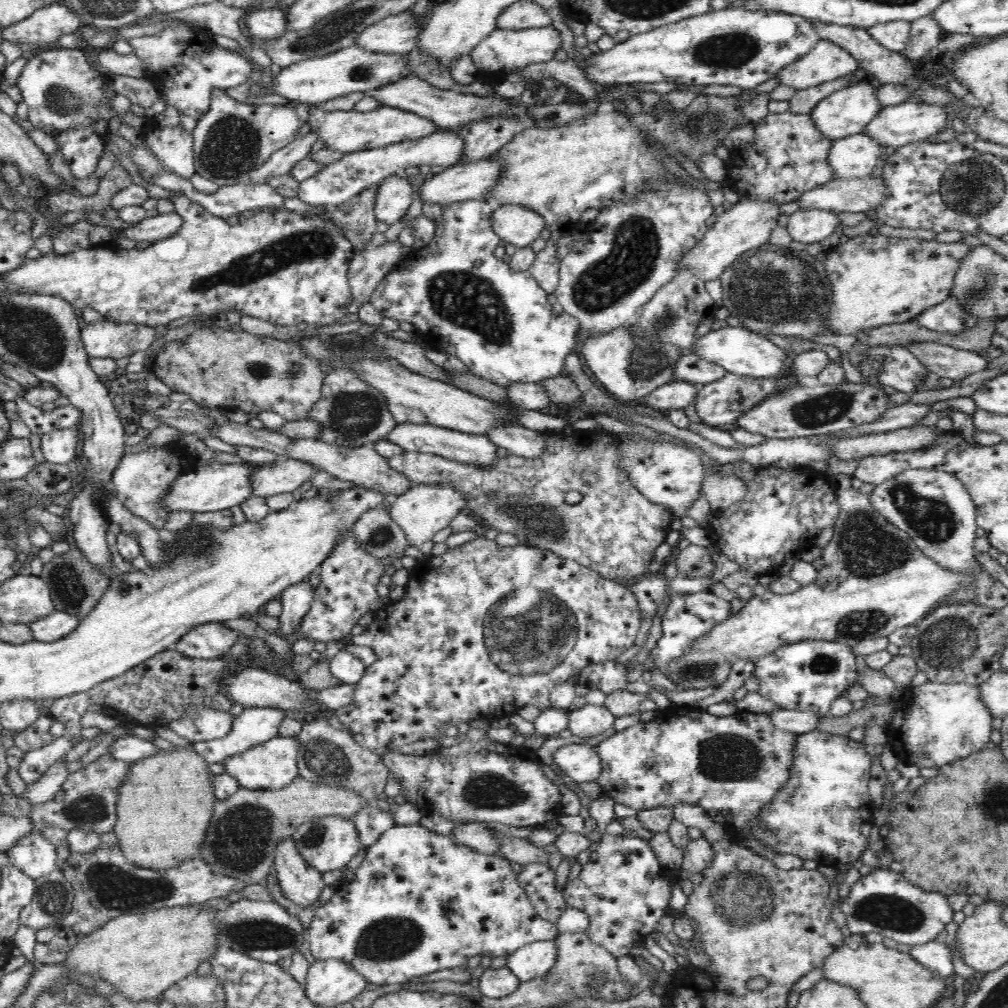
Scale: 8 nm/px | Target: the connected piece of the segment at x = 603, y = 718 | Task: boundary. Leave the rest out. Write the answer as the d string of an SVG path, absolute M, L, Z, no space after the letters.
M586 704L582 708L573 708L568 711L568 729L574 736L596 736L613 728L616 717L604 706Z

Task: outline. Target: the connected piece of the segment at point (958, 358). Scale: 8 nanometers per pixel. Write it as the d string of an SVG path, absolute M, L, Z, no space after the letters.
M912 342L905 348L916 356L926 370L939 378L951 378L955 384L971 374L988 368L991 359L979 353L961 350L936 342Z

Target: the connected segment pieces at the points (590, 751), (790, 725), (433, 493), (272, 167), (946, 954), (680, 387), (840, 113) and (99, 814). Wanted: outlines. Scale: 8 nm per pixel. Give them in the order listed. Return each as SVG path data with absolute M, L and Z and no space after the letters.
M588 744L562 746L554 752L553 760L576 783L596 782L602 772L598 751Z
M787 709L774 710L768 712L768 717L772 721L772 727L784 732L796 735L804 734L809 731L818 731L820 720L816 714L807 711L792 711Z
M416 485L408 492L391 499L389 513L392 520L401 527L411 546L419 547L423 542L432 540L436 532L444 530L450 521L465 508L466 496L456 489L442 485Z
M304 129L288 146L270 155L270 158L260 168L252 169L247 178L248 184L268 183L272 176L282 176L290 172L291 168L302 159L307 158L313 144L318 141L317 132Z
M932 940L926 944L912 946L909 954L916 963L926 967L936 976L950 979L954 974L952 952L950 951L950 946L948 947L944 943Z
M674 380L650 392L645 405L657 411L661 410L663 414L670 409L684 409L695 402L699 389L699 385Z
M862 78L848 85L846 88L836 90L820 100L809 112L815 127L828 138L839 139L865 132L866 125L879 114L882 106L877 99L876 83L870 79Z
M105 754L90 765L84 766L81 772L69 773L53 800L31 807L29 816L32 819L34 831L40 832L45 825L54 825L66 833L75 829L96 832L101 836L113 832L118 820L116 803L119 788L130 768L132 764Z

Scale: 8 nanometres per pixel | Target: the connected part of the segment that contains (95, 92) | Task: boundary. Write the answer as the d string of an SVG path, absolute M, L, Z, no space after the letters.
M45 48L40 54L28 59L17 86L23 101L28 105L29 121L35 129L40 129L53 137L64 159L74 174L74 178L90 178L94 174L99 158L106 151L110 118L116 111L110 107L102 92L102 84L111 86L106 75L100 77L100 69L87 63L83 51L79 49Z

